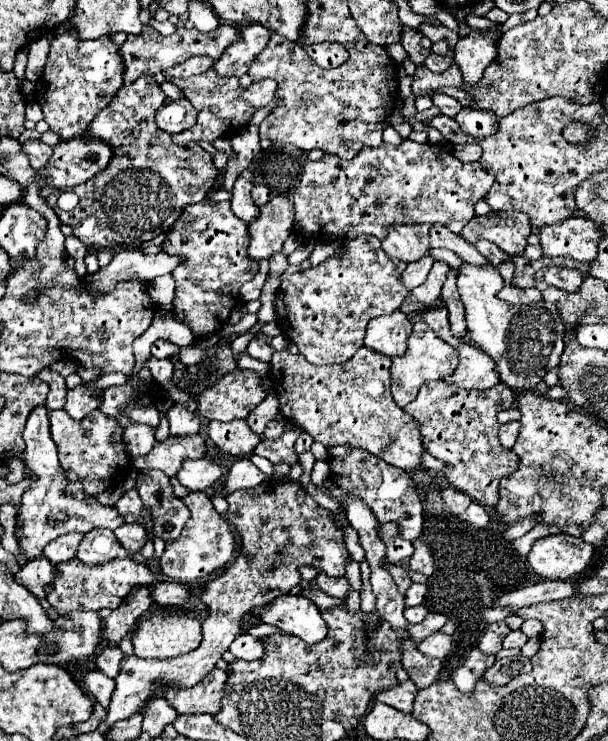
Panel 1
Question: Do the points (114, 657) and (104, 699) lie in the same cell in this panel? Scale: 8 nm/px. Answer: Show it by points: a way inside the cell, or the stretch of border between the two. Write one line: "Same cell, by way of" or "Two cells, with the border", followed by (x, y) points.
Two cells, with the border (95, 667), (99, 671), (102, 671), (106, 676), (115, 679)

